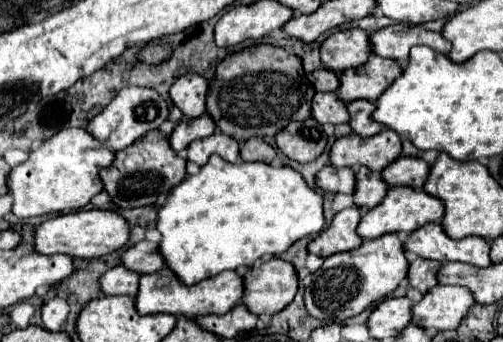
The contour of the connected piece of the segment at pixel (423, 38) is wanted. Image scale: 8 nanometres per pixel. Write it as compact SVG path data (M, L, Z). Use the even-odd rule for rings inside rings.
M389 25L371 35L371 43L375 47L375 55L395 59L401 65L407 65L409 51L415 45L427 45L439 53L449 53L451 43L441 39L441 33L429 31L421 25Z

